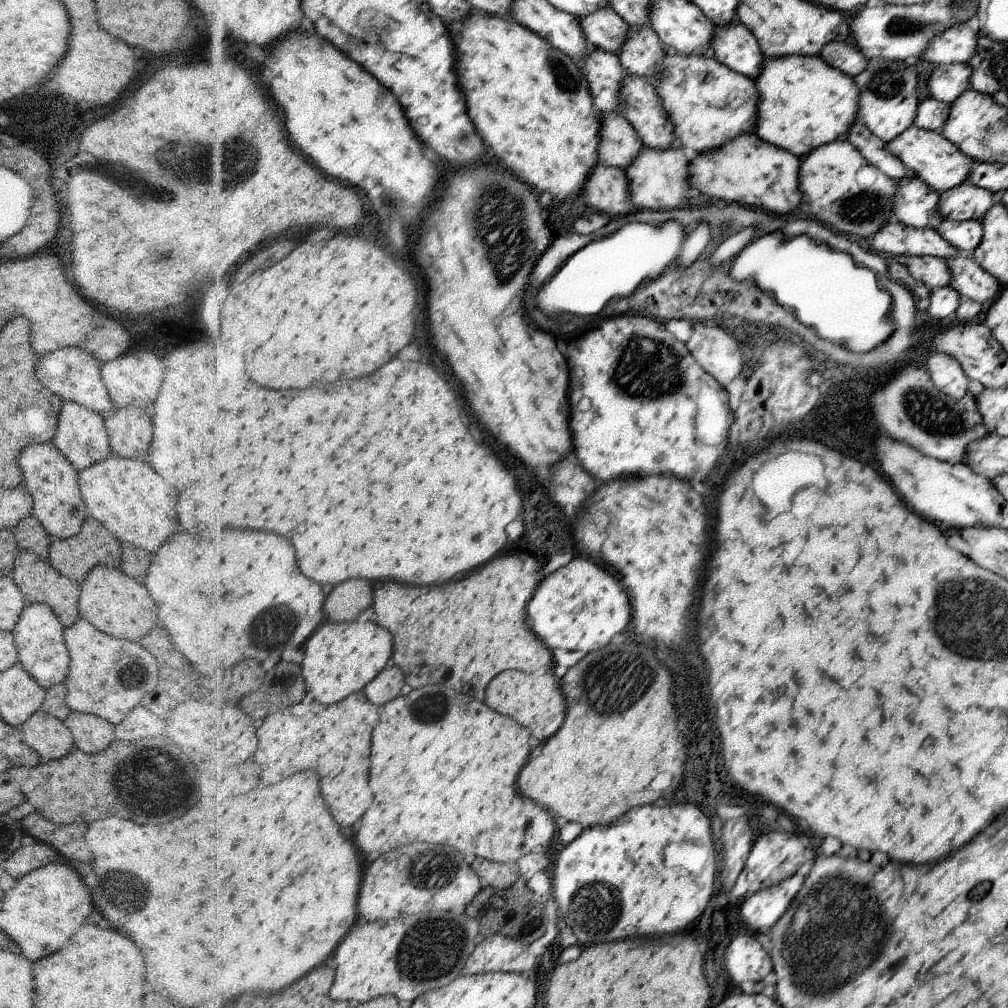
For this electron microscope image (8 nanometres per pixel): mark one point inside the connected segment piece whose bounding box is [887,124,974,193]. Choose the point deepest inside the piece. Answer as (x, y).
(933, 158)

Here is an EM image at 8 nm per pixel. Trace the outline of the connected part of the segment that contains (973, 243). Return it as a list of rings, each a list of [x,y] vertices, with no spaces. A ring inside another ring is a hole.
[[[944,219],[938,231],[940,236],[953,244],[960,253],[973,253],[983,237],[982,223],[978,220],[955,221]]]

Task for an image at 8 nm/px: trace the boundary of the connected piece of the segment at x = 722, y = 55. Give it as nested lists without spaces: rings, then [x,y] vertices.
[[[739,21],[716,25],[716,36],[710,40],[712,56],[728,68],[756,79],[766,58],[756,37]]]

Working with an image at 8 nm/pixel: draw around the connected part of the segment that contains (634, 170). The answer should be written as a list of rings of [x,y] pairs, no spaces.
[[[680,144],[673,145],[670,150],[656,150],[644,145],[636,160],[624,171],[628,179],[630,202],[642,210],[674,210],[674,208],[688,208],[692,200],[686,196],[690,190],[688,184],[688,164],[692,162],[694,152]]]

